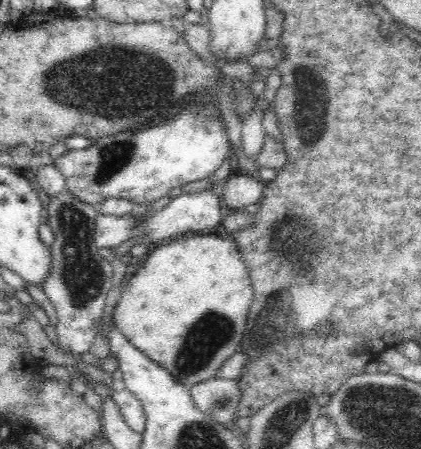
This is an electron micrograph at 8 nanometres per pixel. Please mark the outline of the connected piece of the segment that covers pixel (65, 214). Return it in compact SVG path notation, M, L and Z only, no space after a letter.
M67 189L52 196L46 207L46 224L53 231L54 241L50 244L51 270L42 289L55 306L58 314L56 333L63 352L71 350L77 354L89 352L95 334L95 322L101 318L107 292L113 287L113 267L99 254L95 237L97 207L75 199Z

